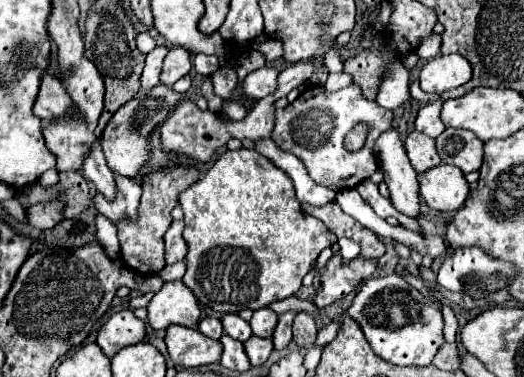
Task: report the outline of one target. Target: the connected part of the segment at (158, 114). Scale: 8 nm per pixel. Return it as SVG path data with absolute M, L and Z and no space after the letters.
M156 85L150 91L140 93L140 97L134 97L132 101L122 105L112 115L112 119L108 121L108 125L102 131L100 145L104 149L104 155L106 155L106 161L108 161L110 169L114 173L126 175L126 177L136 177L140 173L140 167L148 159L148 135L150 135L150 131L160 121L168 119L170 113L174 111L174 105L178 105L178 101L182 101L182 99L188 99L188 95L186 93L176 93L168 85Z

